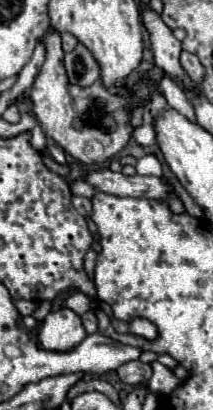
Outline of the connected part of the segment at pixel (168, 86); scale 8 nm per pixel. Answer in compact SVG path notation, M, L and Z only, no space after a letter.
M163 77L159 81L159 87L167 99L167 105L171 109L177 109L179 113L183 113L189 121L195 121L195 111L191 107L191 103L185 99L185 93L181 91L181 87L171 79L171 77Z

